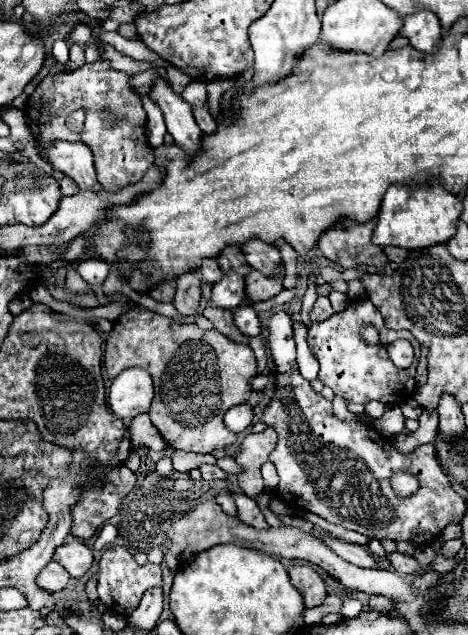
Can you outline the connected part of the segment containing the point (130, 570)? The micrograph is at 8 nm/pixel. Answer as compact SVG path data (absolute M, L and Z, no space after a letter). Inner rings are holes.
M113 545L109 547L101 561L99 561L99 581L97 581L97 593L99 593L99 601L113 613L127 617L141 601L143 593L151 587L161 587L163 579L161 579L161 567L155 563L145 563L139 565L133 555L121 547L121 545Z

